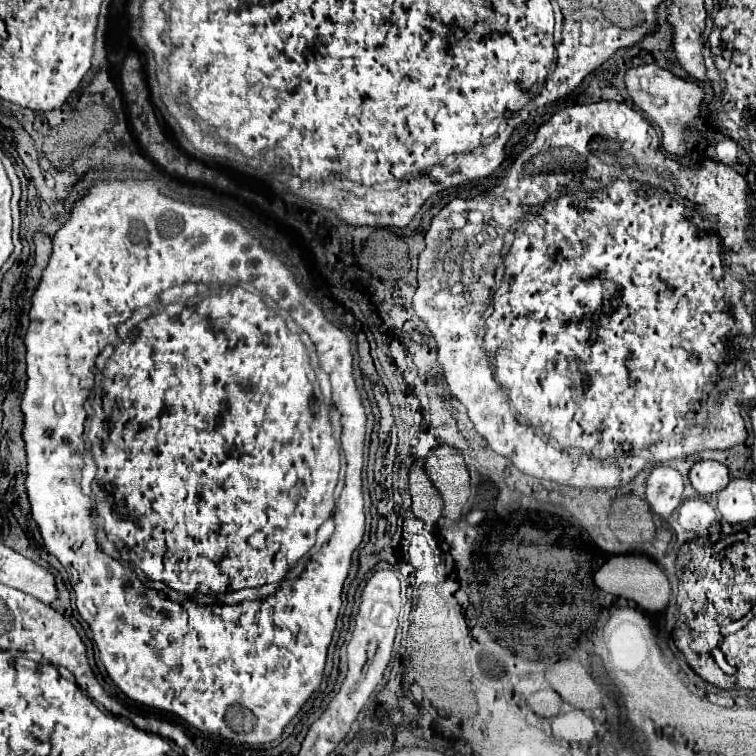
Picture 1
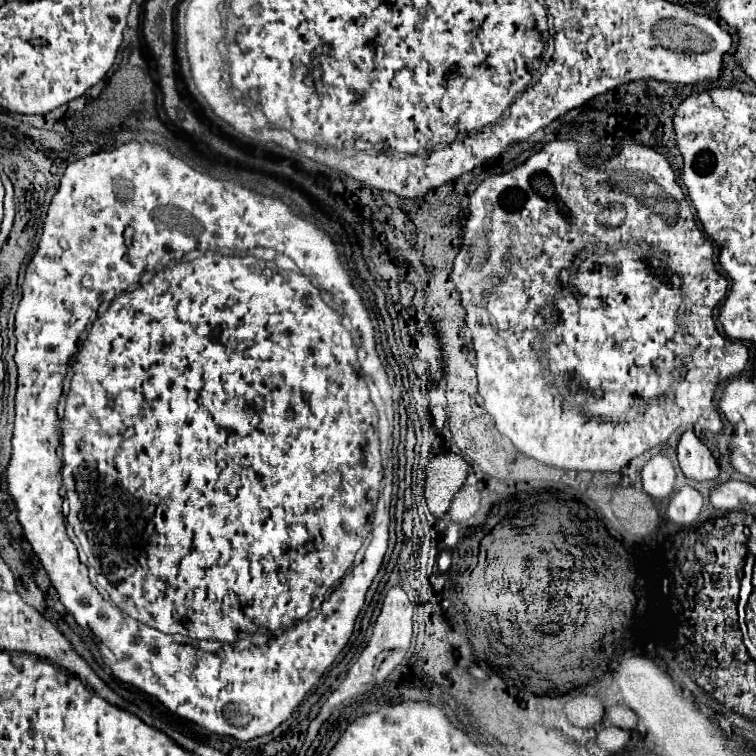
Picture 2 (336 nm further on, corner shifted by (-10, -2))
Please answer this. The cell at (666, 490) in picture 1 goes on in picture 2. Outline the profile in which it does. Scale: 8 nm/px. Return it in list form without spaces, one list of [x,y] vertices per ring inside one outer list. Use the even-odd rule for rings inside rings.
[[[654,455],[640,471],[642,487],[654,499],[668,499],[674,493],[674,467],[668,457]]]

